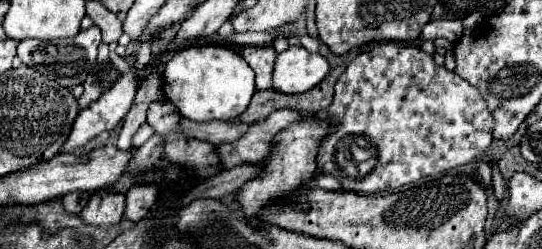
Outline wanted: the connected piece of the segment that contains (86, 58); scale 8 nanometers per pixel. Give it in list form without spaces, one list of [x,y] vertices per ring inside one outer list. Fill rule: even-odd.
[[[93,25],[85,31],[79,31],[73,39],[55,39],[55,41],[25,39],[17,47],[17,57],[23,61],[23,65],[37,69],[39,73],[57,81],[61,87],[75,87],[87,79],[87,75],[97,59],[99,43],[101,43],[101,31],[97,25]]]

